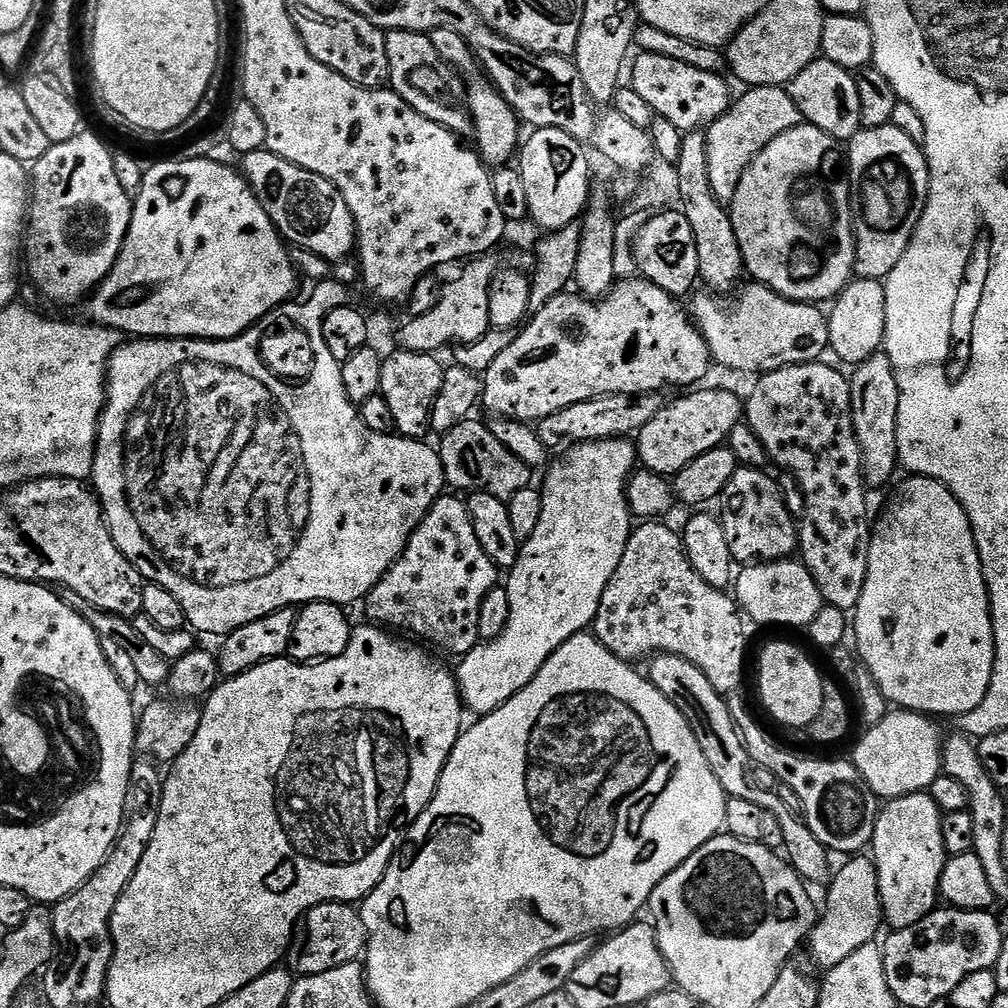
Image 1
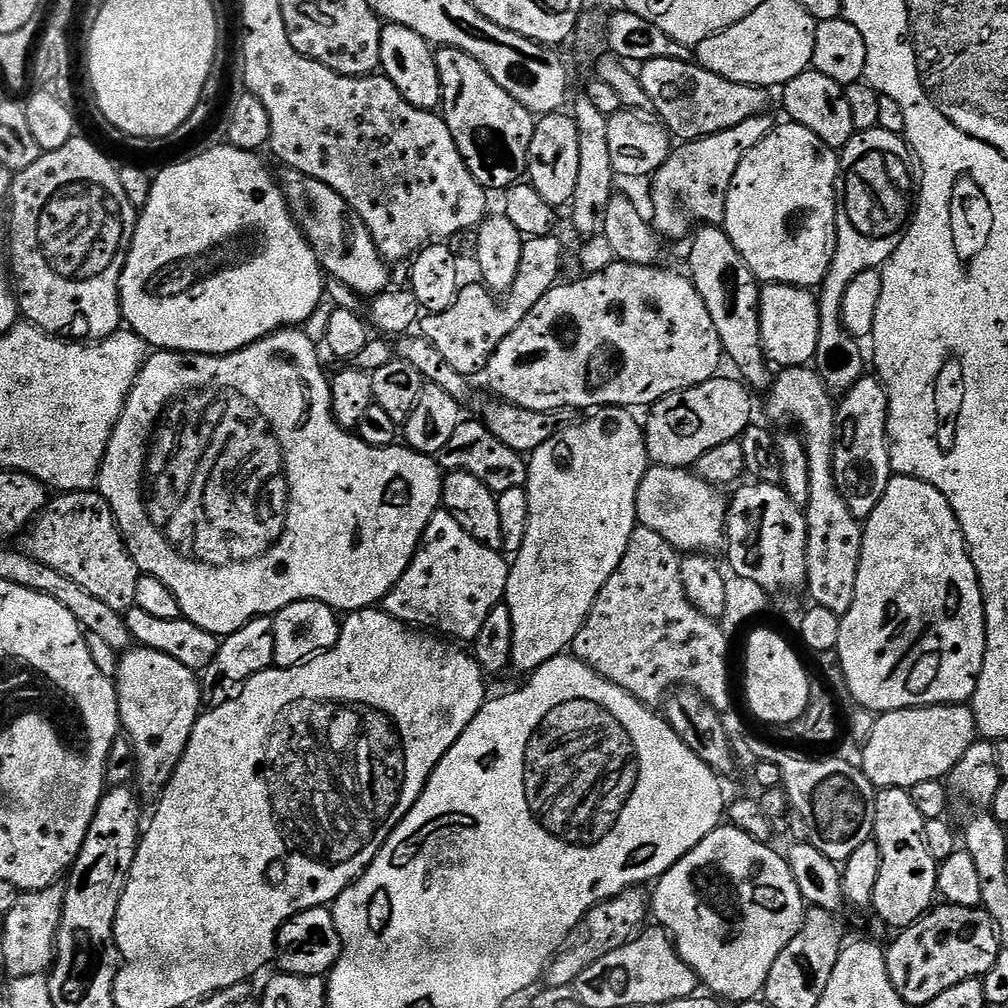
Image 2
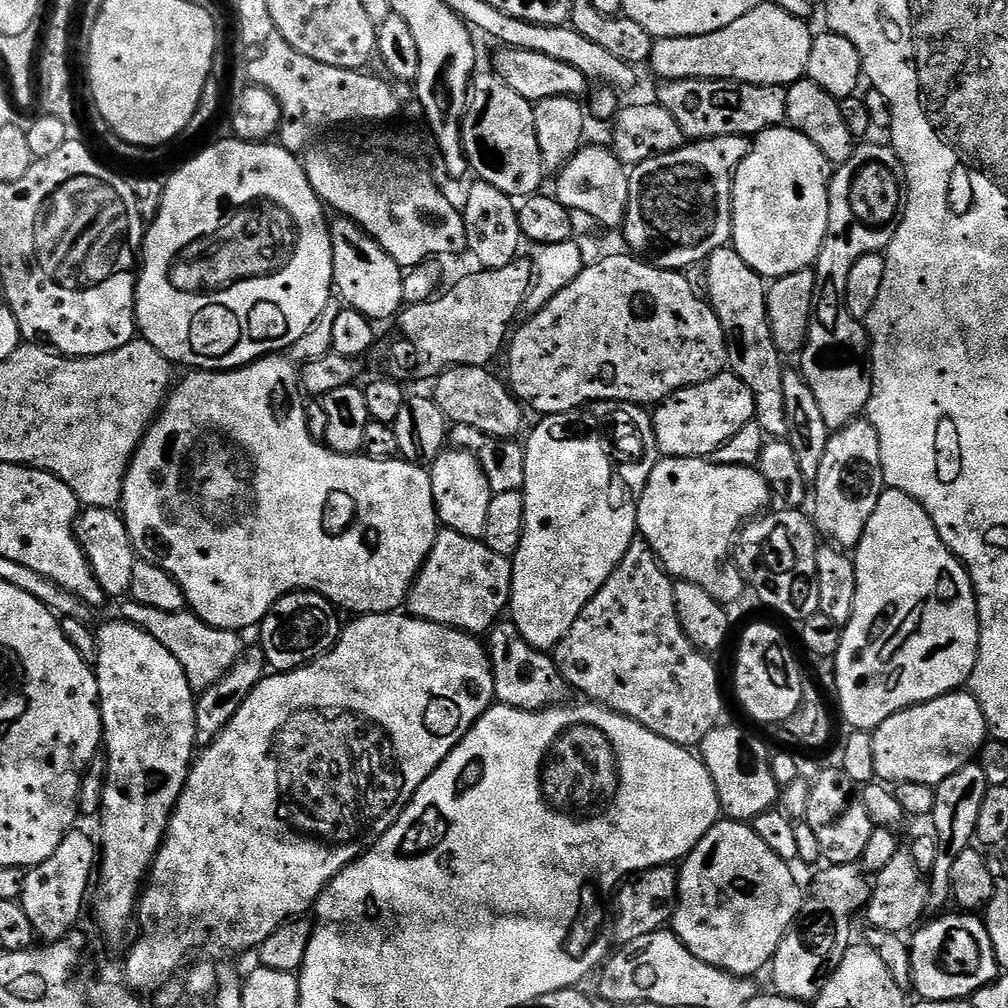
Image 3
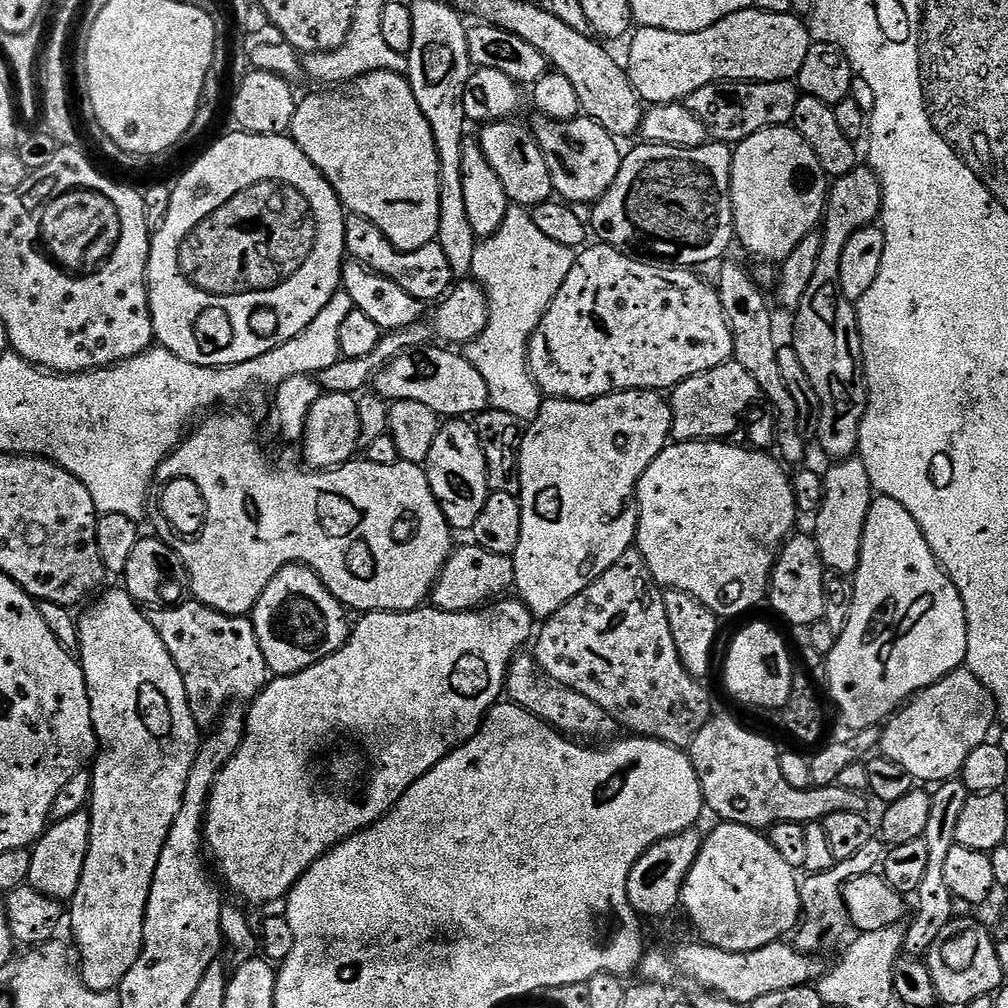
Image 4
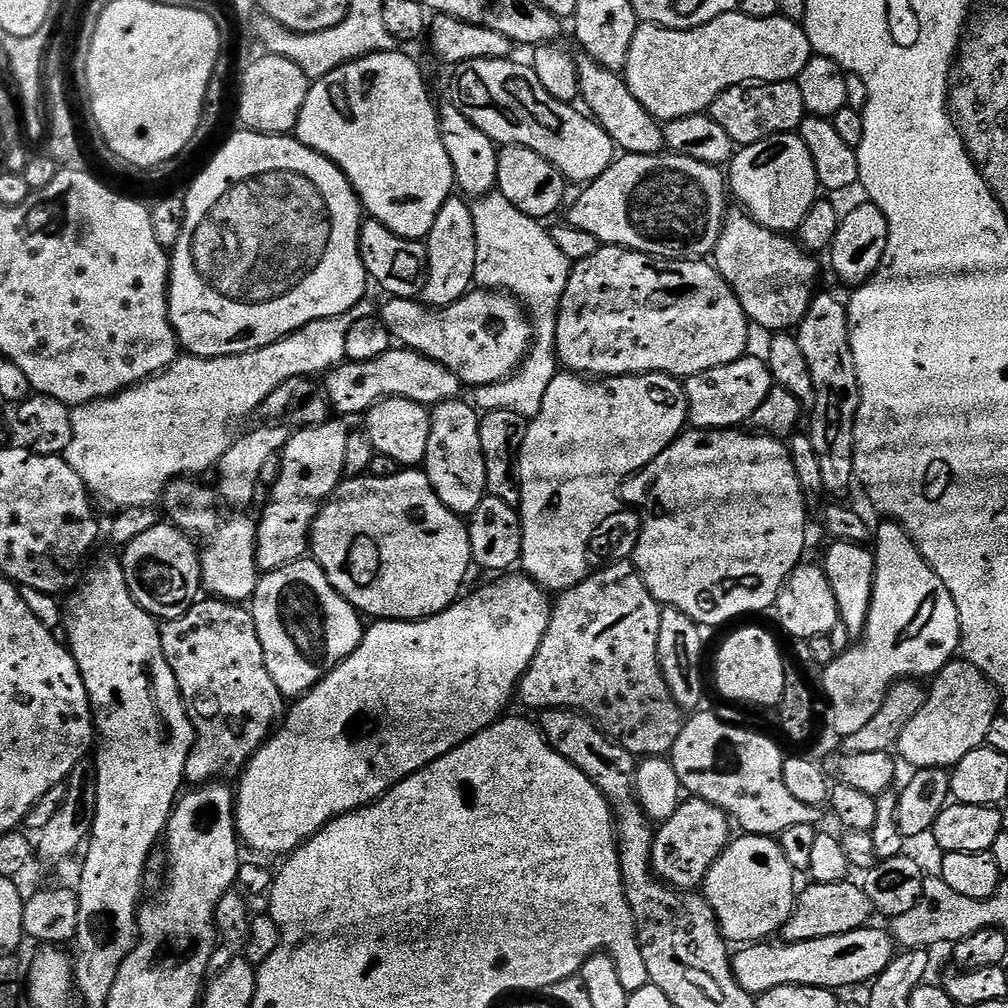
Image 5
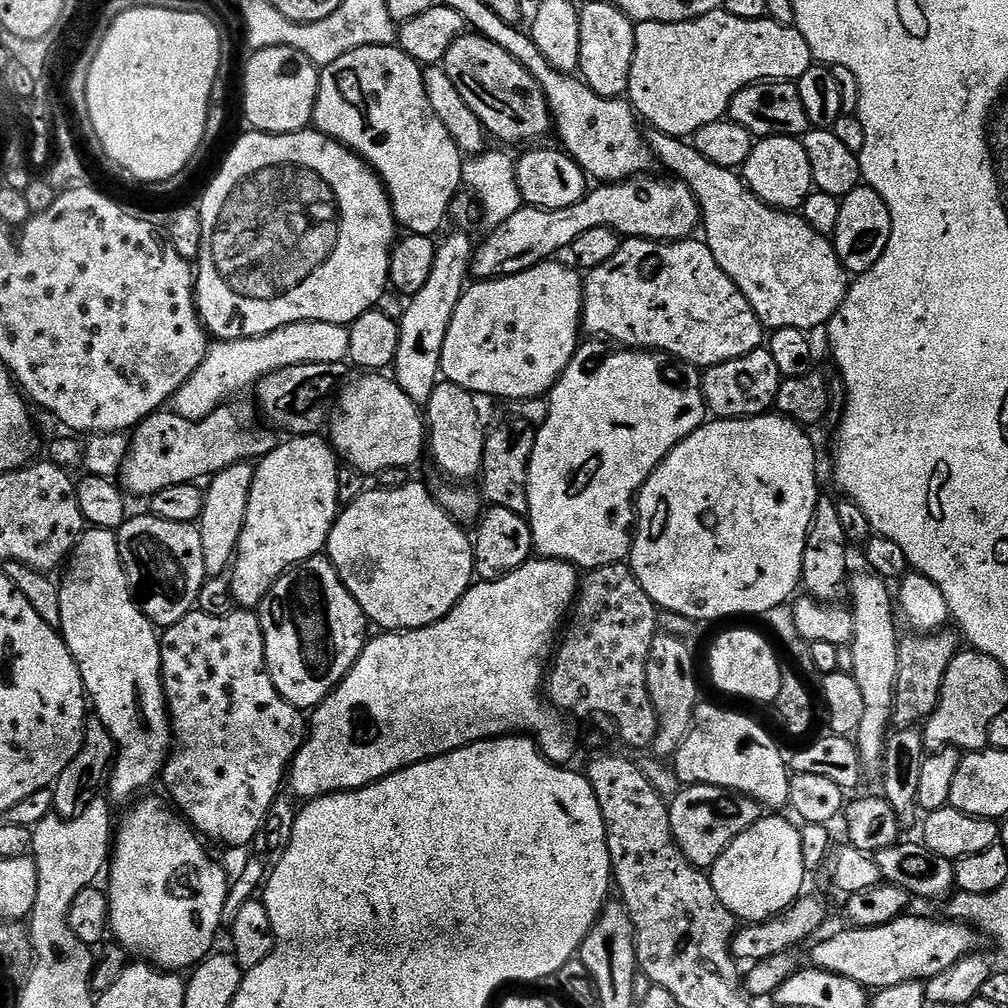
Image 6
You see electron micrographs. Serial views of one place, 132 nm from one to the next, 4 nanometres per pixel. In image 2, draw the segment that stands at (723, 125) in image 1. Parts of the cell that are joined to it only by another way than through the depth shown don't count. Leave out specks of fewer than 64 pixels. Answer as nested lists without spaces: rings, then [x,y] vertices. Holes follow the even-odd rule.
[[[765,114],[746,118],[746,122],[734,126],[730,130],[722,130],[718,134],[701,140],[689,140],[681,143],[669,156],[667,162],[656,171],[650,180],[654,206],[654,214],[650,223],[665,241],[680,240],[684,235],[687,237],[697,226],[723,225],[724,207],[730,190],[730,182],[734,178],[745,152],[758,146],[758,142],[762,142],[772,132],[774,121],[770,117],[771,115]]]

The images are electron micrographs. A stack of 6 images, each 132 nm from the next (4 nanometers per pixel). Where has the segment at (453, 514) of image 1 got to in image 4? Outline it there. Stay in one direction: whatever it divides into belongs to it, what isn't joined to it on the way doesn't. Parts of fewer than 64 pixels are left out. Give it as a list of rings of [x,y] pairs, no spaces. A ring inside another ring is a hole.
[[[471,542],[465,544],[465,548],[457,547],[445,562],[430,593],[431,607],[440,608],[444,612],[474,612],[503,597],[507,593],[504,591],[513,587],[512,557],[490,554],[490,550],[482,550]]]

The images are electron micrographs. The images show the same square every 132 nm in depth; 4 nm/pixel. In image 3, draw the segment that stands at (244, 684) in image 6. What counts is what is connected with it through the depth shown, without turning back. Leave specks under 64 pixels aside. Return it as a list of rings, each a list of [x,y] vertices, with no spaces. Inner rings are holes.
[[[131,598],[125,599],[123,604],[123,619],[146,630],[158,642],[162,642],[162,646],[166,646],[166,650],[170,650],[174,658],[178,658],[193,693],[199,694],[207,690],[239,658],[246,647],[245,641],[240,641],[241,637],[237,633],[210,626],[205,620],[199,620],[191,610],[167,612],[154,606],[139,604]]]

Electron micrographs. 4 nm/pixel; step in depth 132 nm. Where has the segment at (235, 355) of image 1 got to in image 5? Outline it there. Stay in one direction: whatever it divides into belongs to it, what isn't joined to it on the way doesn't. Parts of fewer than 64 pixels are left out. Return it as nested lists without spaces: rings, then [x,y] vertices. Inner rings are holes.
[[[401,470],[386,478],[365,474],[341,480],[312,523],[310,556],[322,566],[334,590],[373,621],[424,620],[446,610],[460,599],[464,579],[474,568],[467,523],[434,494],[422,470]],[[192,478],[172,481],[164,490],[162,505],[168,511],[167,519],[181,532],[205,536],[200,548],[200,579],[205,593],[225,602],[248,602],[256,593],[258,569],[256,566],[256,526],[248,514],[232,514],[229,520],[220,520],[216,513],[217,497],[213,489],[203,488]]]

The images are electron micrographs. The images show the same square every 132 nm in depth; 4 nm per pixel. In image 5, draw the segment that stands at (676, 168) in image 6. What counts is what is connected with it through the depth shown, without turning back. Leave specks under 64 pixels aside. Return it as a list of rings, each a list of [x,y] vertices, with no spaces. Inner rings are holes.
[[[584,58],[579,61],[580,94],[593,120],[613,140],[621,153],[629,156],[658,156],[665,151],[664,130],[661,121],[650,115],[628,89],[628,82],[619,72],[611,72],[598,62]],[[743,210],[735,211],[727,213],[724,229],[720,231],[714,253],[714,267],[719,270],[722,279],[732,287],[742,310],[755,327],[757,324],[758,327],[765,328],[768,334],[795,329],[810,310],[810,302],[818,294],[816,279],[819,278],[820,272],[812,261],[815,259],[805,252],[791,235],[762,226]]]

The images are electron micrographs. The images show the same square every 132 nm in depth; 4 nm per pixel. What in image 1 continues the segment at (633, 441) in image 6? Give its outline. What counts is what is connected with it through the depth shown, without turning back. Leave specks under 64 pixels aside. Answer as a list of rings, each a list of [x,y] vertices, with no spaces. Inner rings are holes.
[[[628,438],[591,440],[585,444],[573,444],[567,450],[561,451],[557,456],[560,457],[554,462],[552,460],[551,463],[547,465],[547,468],[549,468],[548,473],[544,476],[544,489],[541,487],[538,492],[538,515],[536,524],[532,528],[532,533],[528,535],[528,539],[523,541],[516,558],[516,563],[512,565],[510,571],[507,573],[507,576],[509,575],[508,584],[506,583],[508,616],[505,618],[504,628],[496,637],[489,639],[487,643],[484,644],[485,648],[483,648],[483,646],[477,646],[463,653],[463,655],[459,657],[460,665],[454,668],[455,687],[458,689],[459,702],[467,711],[469,708],[470,711],[476,712],[475,715],[477,717],[488,715],[488,713],[493,712],[496,708],[502,707],[514,694],[521,692],[521,690],[535,678],[541,666],[544,665],[570,637],[581,635],[581,633],[591,625],[592,617],[596,615],[596,611],[600,605],[600,596],[603,594],[613,570],[616,569],[616,562],[624,550],[624,543],[628,541],[630,531],[630,523],[628,524],[628,520],[630,521],[630,513],[626,503],[626,481],[638,460],[633,441]]]

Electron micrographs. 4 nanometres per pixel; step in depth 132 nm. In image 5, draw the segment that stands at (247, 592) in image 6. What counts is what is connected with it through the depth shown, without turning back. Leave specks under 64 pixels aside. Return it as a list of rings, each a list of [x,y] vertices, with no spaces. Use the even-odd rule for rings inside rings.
[[[328,418],[323,424],[308,424],[301,432],[293,431],[280,452],[280,473],[256,526],[256,566],[261,573],[305,559],[310,548],[312,523],[324,507],[324,501],[345,479],[346,438],[350,428],[344,424],[347,423],[340,418]]]

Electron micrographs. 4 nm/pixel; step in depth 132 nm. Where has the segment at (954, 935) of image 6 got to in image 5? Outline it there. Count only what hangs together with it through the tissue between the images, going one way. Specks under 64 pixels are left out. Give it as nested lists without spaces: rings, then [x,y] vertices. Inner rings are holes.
[[[875,926],[859,928],[850,934],[838,934],[830,938],[799,940],[793,944],[757,942],[739,949],[732,956],[732,973],[751,996],[758,997],[774,986],[822,986],[841,990],[847,984],[864,984],[876,979],[890,966],[897,955],[898,945],[887,931]]]

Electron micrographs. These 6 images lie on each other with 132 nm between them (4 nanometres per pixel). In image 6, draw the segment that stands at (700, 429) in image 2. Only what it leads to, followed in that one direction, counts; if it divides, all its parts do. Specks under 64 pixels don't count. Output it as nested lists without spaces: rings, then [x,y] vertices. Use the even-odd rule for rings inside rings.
[[[767,347],[755,348],[742,358],[715,364],[703,373],[704,407],[713,417],[721,420],[746,420],[750,416],[763,416],[776,403],[781,379],[778,366]]]

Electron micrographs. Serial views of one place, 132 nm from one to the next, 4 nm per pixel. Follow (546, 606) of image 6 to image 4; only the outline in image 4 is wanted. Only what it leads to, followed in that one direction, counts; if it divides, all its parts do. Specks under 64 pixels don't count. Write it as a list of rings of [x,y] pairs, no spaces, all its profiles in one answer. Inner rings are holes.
[[[500,598],[495,602],[489,603],[483,608],[478,608],[474,612],[444,612],[440,608],[431,606],[421,606],[415,612],[369,612],[359,617],[360,621],[355,621],[354,627],[351,629],[348,640],[334,654],[330,654],[322,662],[318,662],[314,666],[310,666],[306,670],[302,670],[293,676],[278,676],[269,679],[268,685],[257,694],[251,701],[250,707],[246,712],[248,725],[244,731],[244,741],[242,746],[238,746],[238,750],[234,754],[234,758],[230,758],[230,762],[226,762],[226,766],[218,774],[216,784],[212,788],[212,793],[208,799],[208,814],[204,818],[204,843],[207,851],[214,859],[220,863],[220,872],[224,875],[224,880],[228,883],[228,888],[232,892],[237,892],[241,896],[239,899],[245,905],[248,904],[272,904],[276,899],[287,897],[288,891],[296,885],[298,878],[302,878],[302,874],[306,874],[306,870],[310,870],[310,866],[314,866],[314,862],[318,862],[318,858],[322,858],[334,846],[338,846],[343,840],[348,840],[354,834],[358,834],[364,828],[368,828],[372,824],[377,824],[384,815],[392,809],[402,798],[402,794],[406,794],[406,790],[410,790],[410,786],[414,786],[414,782],[418,782],[418,778],[422,778],[426,773],[436,765],[442,758],[449,756],[455,748],[459,748],[461,744],[465,744],[470,738],[474,738],[480,730],[480,725],[484,722],[484,717],[488,711],[495,706],[498,701],[505,695],[505,680],[508,676],[508,668],[512,663],[513,657],[521,651],[520,648],[524,643],[531,641],[534,636],[534,617],[532,611],[522,603],[518,598]]]

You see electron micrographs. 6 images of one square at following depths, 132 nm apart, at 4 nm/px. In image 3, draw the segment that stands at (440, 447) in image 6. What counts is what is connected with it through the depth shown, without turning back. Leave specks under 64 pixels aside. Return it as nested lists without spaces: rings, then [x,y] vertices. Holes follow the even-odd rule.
[[[449,447],[441,452],[440,457],[430,465],[430,475],[439,523],[458,534],[466,534],[477,538],[483,537],[486,530],[486,514],[490,510],[490,502],[494,493],[486,474],[482,470],[482,466],[478,462],[478,458],[474,454],[464,452],[461,448]]]

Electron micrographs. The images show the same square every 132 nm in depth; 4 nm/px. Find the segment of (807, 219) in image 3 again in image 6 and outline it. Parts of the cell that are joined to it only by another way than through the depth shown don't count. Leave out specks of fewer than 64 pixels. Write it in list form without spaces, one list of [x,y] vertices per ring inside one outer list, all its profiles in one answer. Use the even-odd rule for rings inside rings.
[[[765,136],[757,139],[752,145],[750,158],[744,163],[742,179],[763,204],[768,204],[772,208],[799,209],[808,195],[814,191],[810,174],[810,158],[806,158],[804,145],[795,136]]]

